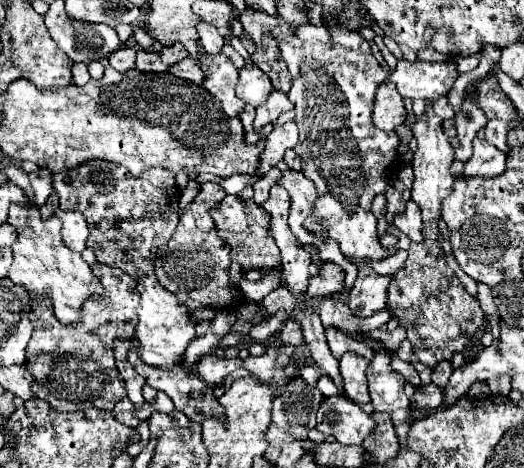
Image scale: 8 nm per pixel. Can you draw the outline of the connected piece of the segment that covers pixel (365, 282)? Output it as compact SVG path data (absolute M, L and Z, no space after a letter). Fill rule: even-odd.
M369 270L357 276L353 290L349 292L349 308L357 316L373 316L377 310L387 308L387 286L393 276L381 276Z

